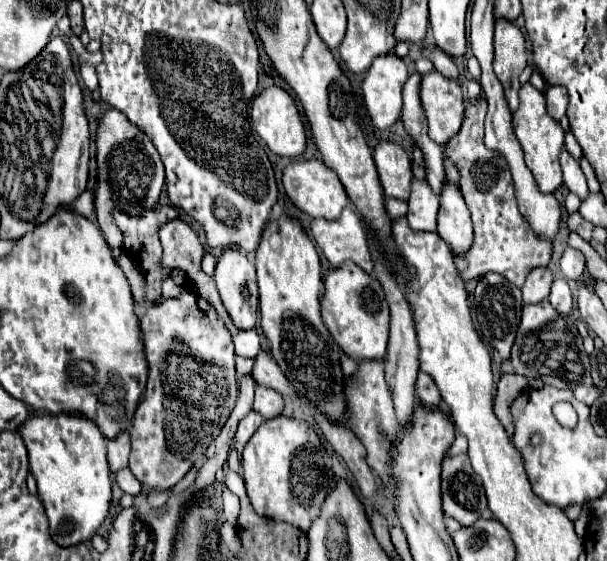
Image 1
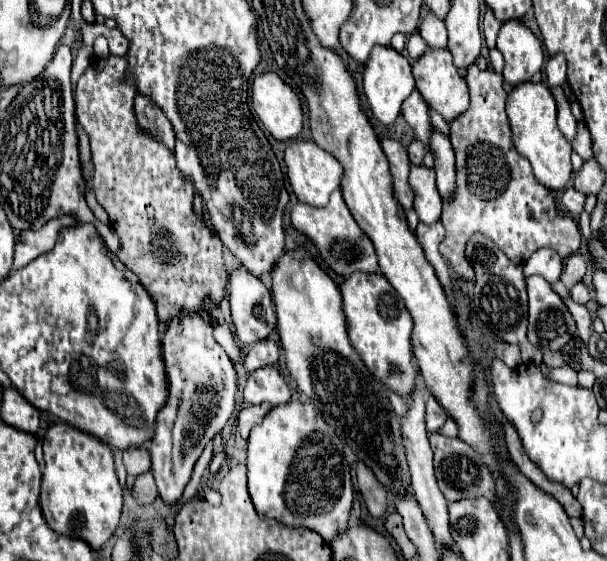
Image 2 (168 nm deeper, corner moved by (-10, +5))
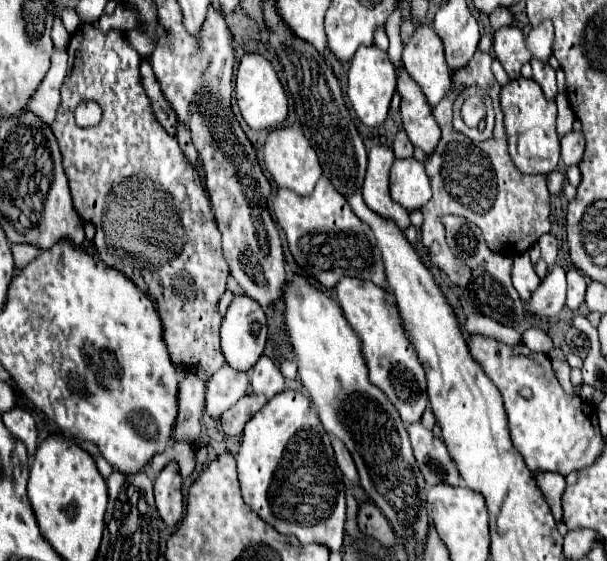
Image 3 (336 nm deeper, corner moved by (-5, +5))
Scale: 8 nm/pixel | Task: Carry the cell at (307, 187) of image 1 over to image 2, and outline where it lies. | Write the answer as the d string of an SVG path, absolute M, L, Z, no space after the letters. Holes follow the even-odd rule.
M304 140L288 142L284 160L286 160L286 174L290 180L290 186L300 202L306 202L310 206L326 206L330 200L330 194L334 190L340 190L344 170L340 162L332 154L316 146L316 142L304 142Z

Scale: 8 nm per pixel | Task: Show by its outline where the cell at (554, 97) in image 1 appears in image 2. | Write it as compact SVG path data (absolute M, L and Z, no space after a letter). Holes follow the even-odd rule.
M556 54L546 64L546 76L550 88L564 88L566 86L566 58L562 54Z

